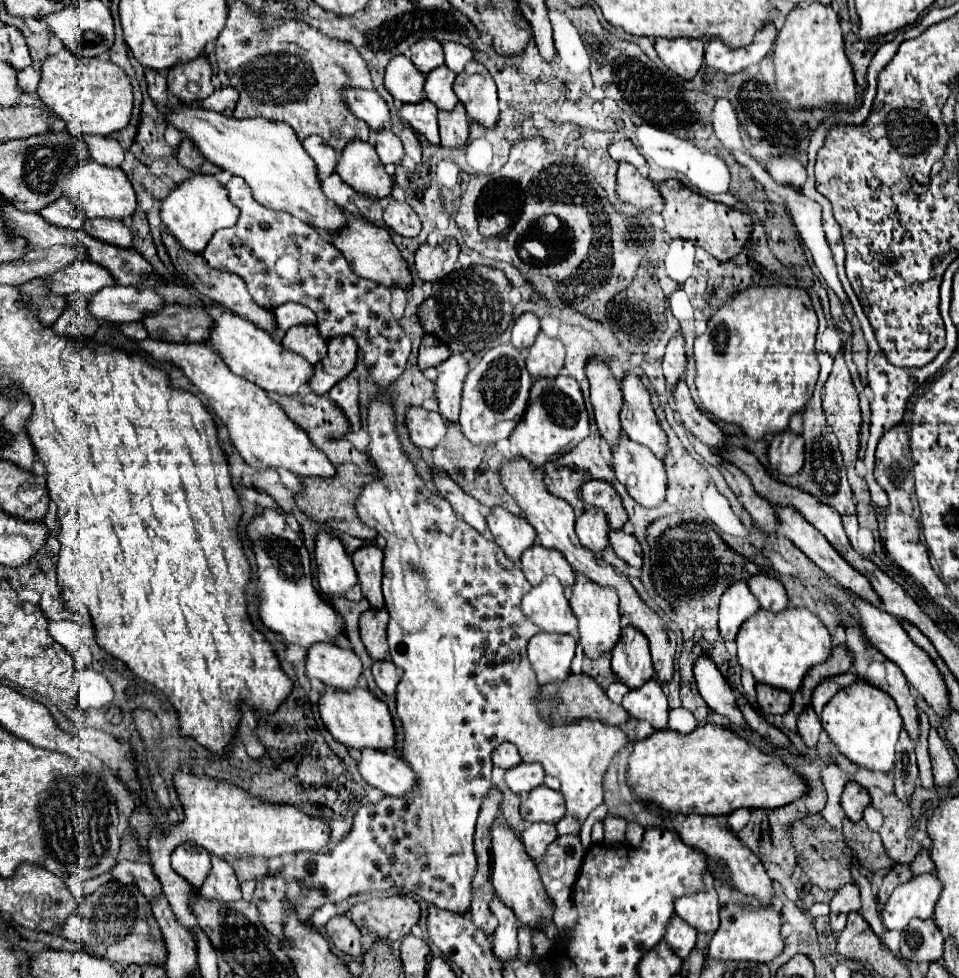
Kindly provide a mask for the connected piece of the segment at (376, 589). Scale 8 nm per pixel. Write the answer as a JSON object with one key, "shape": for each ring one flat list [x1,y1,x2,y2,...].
{"shape":[[374,544,362,546,360,550,356,550,352,554,354,568,356,568,356,574,360,578,364,598,372,604,372,608,382,608,384,606,384,596,382,596,382,588,380,588,382,558,384,558,384,550,374,546]]}

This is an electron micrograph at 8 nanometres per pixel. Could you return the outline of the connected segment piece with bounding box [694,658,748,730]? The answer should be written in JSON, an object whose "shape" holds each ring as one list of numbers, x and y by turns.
{"shape":[[700,658,694,664,694,678,698,682,698,690,704,702,718,714,726,716,734,728,748,730,748,724,738,708,738,692,728,686,720,670,710,658]]}

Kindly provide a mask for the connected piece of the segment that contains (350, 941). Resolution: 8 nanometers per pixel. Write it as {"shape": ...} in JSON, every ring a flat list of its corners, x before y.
{"shape":[[334,916,326,924,326,932,332,938,334,946,348,954,348,956,358,956,362,954,362,942,360,942,360,930,352,924,348,916]]}

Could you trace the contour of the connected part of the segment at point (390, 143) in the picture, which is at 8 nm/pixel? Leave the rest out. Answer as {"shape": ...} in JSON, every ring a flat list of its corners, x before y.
{"shape":[[380,130,376,138,376,152,380,156,382,164,402,164,404,160,404,146,398,136,394,136,390,130]]}

